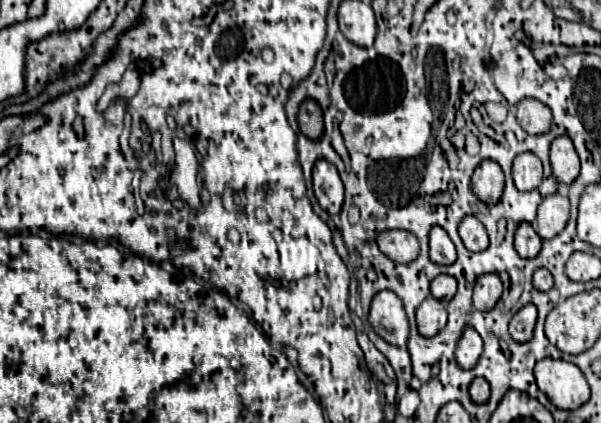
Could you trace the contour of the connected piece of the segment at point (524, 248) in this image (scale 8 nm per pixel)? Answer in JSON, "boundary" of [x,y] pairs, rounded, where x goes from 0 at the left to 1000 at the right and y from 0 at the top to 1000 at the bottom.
{"boundary":[[[867,525],[857,548],[857,591],[870,610],[887,610],[900,591],[900,563],[880,525]]]}

